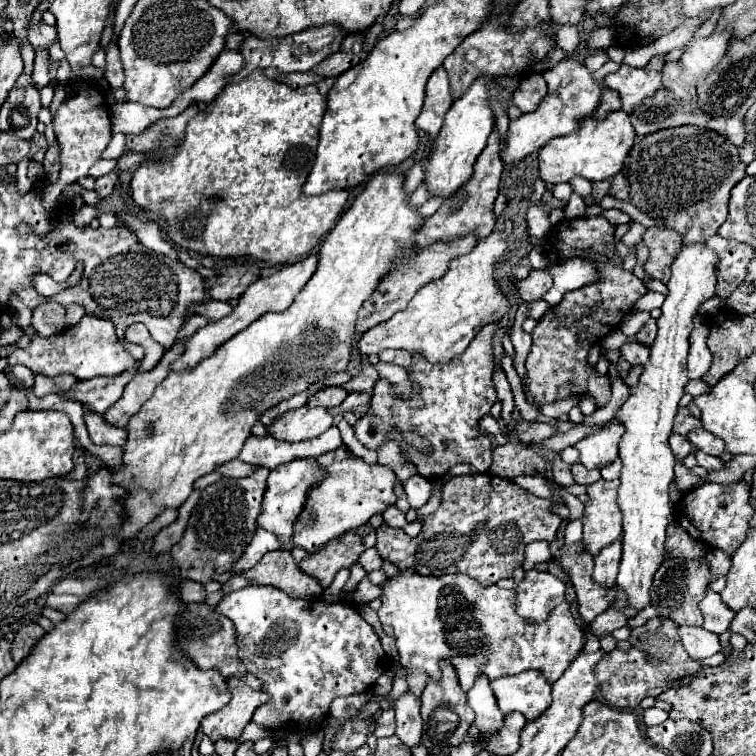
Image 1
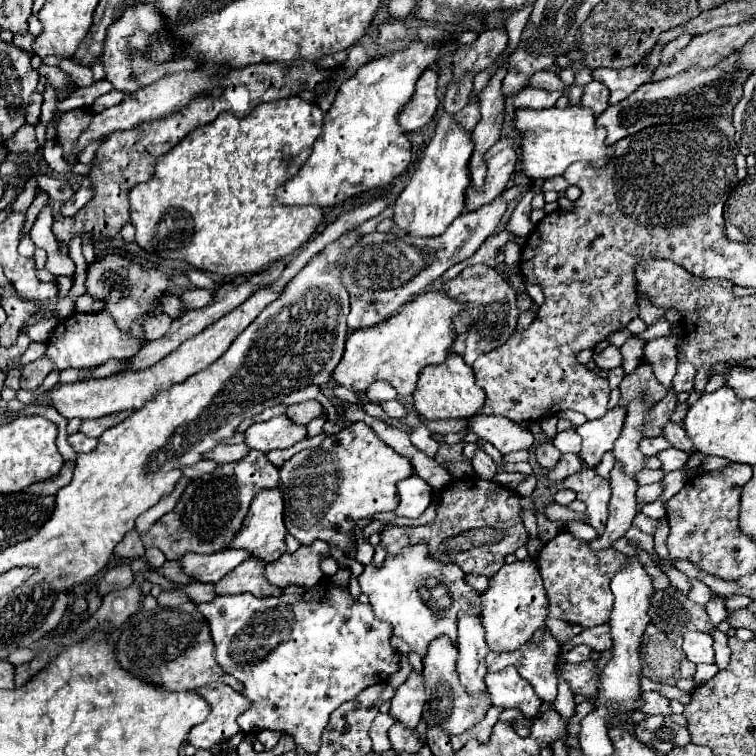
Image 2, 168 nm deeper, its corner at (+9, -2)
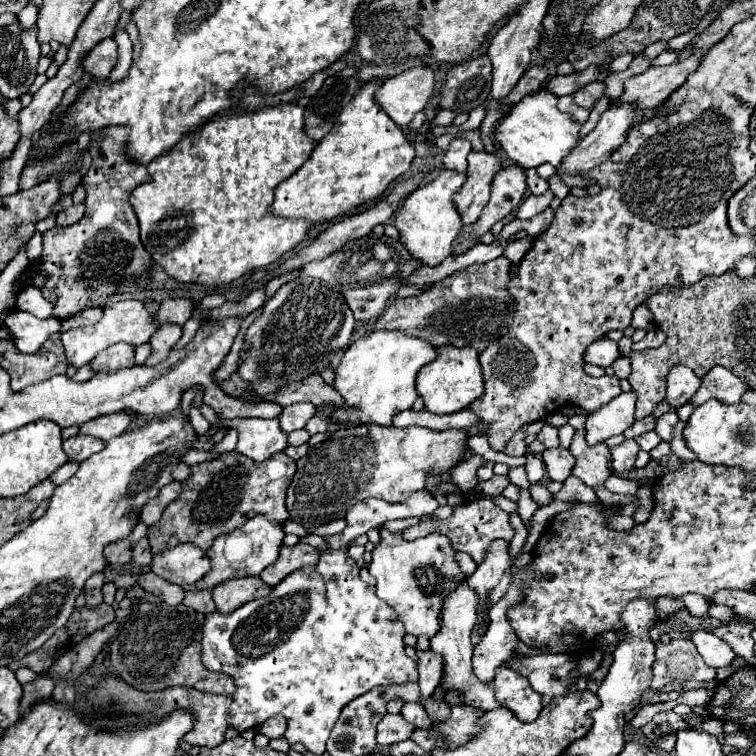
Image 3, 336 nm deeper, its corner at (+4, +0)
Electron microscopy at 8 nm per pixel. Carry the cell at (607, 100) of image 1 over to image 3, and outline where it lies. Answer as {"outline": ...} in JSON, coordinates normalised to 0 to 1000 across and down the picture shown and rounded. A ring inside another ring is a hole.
{"outline":[[[784,107],[784,110],[774,112],[771,118],[766,118],[766,120],[758,126],[758,131],[761,131],[763,139],[776,142],[776,144],[784,144],[784,139],[790,136],[790,131],[798,128],[798,126],[800,126],[800,112],[792,110],[792,107]]]}

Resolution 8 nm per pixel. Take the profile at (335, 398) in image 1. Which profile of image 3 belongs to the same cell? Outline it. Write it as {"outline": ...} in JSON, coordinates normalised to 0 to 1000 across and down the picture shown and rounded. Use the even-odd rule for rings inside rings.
{"outline":[[[390,533],[390,536],[382,536],[374,541],[369,557],[372,557],[372,567],[377,573],[385,573],[390,567],[401,567],[403,560],[417,549],[417,538],[409,536],[409,533]]]}

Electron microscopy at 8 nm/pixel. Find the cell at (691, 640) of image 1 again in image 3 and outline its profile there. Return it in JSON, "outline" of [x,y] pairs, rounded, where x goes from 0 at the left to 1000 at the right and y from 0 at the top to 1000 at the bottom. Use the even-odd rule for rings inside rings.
{"outline":[[[938,835],[917,837],[914,848],[917,848],[917,853],[925,861],[925,866],[930,869],[930,874],[938,882],[946,882],[946,885],[948,882],[959,882],[959,880],[964,880],[972,872],[970,858],[956,845],[951,845],[948,840],[943,840]]]}

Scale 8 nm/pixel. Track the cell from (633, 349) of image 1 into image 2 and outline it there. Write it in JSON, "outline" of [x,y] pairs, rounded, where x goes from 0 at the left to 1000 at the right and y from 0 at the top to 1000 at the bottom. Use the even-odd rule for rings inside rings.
{"outline":[[[804,456],[796,467],[786,470],[783,478],[786,478],[786,483],[791,488],[812,488],[812,485],[820,485],[823,483],[823,470],[820,470],[820,462],[817,459]]]}

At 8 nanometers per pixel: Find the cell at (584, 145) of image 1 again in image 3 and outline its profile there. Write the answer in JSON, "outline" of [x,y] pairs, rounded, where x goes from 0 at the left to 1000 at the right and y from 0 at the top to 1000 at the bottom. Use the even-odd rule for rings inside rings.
{"outline":[[[716,118],[679,139],[668,160],[663,160],[663,165],[655,171],[655,184],[663,189],[673,210],[679,210],[692,224],[713,221],[716,216],[729,216],[737,224],[763,192],[769,168],[771,163],[761,160],[753,149],[739,147],[737,128],[731,123],[721,123]]]}

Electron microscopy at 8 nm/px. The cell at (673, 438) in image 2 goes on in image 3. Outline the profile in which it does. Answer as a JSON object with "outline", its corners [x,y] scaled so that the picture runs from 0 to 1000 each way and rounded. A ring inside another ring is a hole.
{"outline":[[[885,544],[885,546],[880,546],[877,552],[872,552],[869,554],[869,562],[866,562],[866,570],[872,573],[872,578],[877,581],[877,583],[888,583],[890,581],[890,567],[896,565],[896,560],[898,560],[898,552],[896,552],[896,546],[893,544]]]}

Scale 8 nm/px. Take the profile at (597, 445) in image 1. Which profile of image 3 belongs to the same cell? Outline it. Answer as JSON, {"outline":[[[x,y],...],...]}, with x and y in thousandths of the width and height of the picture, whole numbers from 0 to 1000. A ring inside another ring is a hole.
{"outline":[[[835,517],[821,520],[819,525],[813,525],[808,533],[795,538],[792,544],[779,546],[774,557],[776,586],[779,589],[798,586],[800,581],[811,575],[821,575],[827,567],[832,567],[840,560],[840,552],[837,552],[840,528],[843,525]]]}

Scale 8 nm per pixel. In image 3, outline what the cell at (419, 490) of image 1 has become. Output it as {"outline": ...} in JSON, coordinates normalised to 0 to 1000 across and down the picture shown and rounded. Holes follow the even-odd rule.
{"outline":[[[565,647],[544,652],[544,657],[533,665],[509,665],[504,660],[483,660],[459,679],[459,697],[448,708],[433,710],[438,731],[425,731],[422,747],[417,753],[396,753],[385,758],[361,776],[361,782],[348,792],[335,792],[308,811],[276,811],[269,827],[269,877],[279,888],[303,890],[311,898],[313,914],[308,917],[306,948],[303,956],[313,967],[335,964],[345,959],[351,951],[364,946],[374,946],[380,951],[377,978],[382,985],[401,983],[406,993],[417,999],[427,999],[430,980],[448,951],[451,938],[467,927],[470,922],[485,917],[501,906],[522,906],[536,901],[552,901],[552,877],[544,874],[533,858],[536,829],[528,821],[525,811],[496,787],[496,779],[475,766],[475,750],[467,739],[459,737],[459,721],[470,710],[507,694],[515,687],[536,687],[536,684],[557,684],[573,679],[581,665]]]}

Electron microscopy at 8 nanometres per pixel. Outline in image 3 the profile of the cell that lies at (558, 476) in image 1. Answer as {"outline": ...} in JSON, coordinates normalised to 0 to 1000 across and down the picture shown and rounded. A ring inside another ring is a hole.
{"outline":[[[721,562],[716,567],[716,573],[710,575],[710,581],[721,589],[721,594],[734,594],[739,591],[739,581],[737,581],[737,567],[729,565],[729,562]]]}

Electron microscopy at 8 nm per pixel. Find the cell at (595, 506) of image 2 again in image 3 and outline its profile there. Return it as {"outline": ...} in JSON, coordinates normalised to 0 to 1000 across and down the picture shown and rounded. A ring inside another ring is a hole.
{"outline":[[[761,570],[761,578],[758,578],[753,597],[763,607],[763,612],[758,618],[758,628],[766,631],[782,647],[800,644],[800,636],[811,628],[803,589],[792,586],[787,591],[779,591],[774,586],[771,570]]]}

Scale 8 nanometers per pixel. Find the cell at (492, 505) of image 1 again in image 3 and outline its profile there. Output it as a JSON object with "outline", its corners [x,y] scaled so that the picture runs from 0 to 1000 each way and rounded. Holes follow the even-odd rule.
{"outline":[[[636,655],[626,663],[615,663],[612,668],[604,668],[597,679],[597,684],[591,687],[573,687],[573,689],[562,689],[562,692],[554,692],[554,694],[546,694],[546,697],[538,697],[536,702],[530,702],[536,708],[538,716],[544,713],[552,713],[552,710],[562,710],[567,705],[586,705],[597,713],[597,721],[602,729],[612,729],[612,731],[620,731],[626,737],[626,742],[631,747],[636,747],[636,742],[642,742],[642,731],[647,729],[647,721],[652,716],[676,716],[679,708],[681,708],[681,700],[676,697],[676,689],[673,689],[673,679],[663,676],[655,665],[652,665],[652,657],[647,655]]]}

